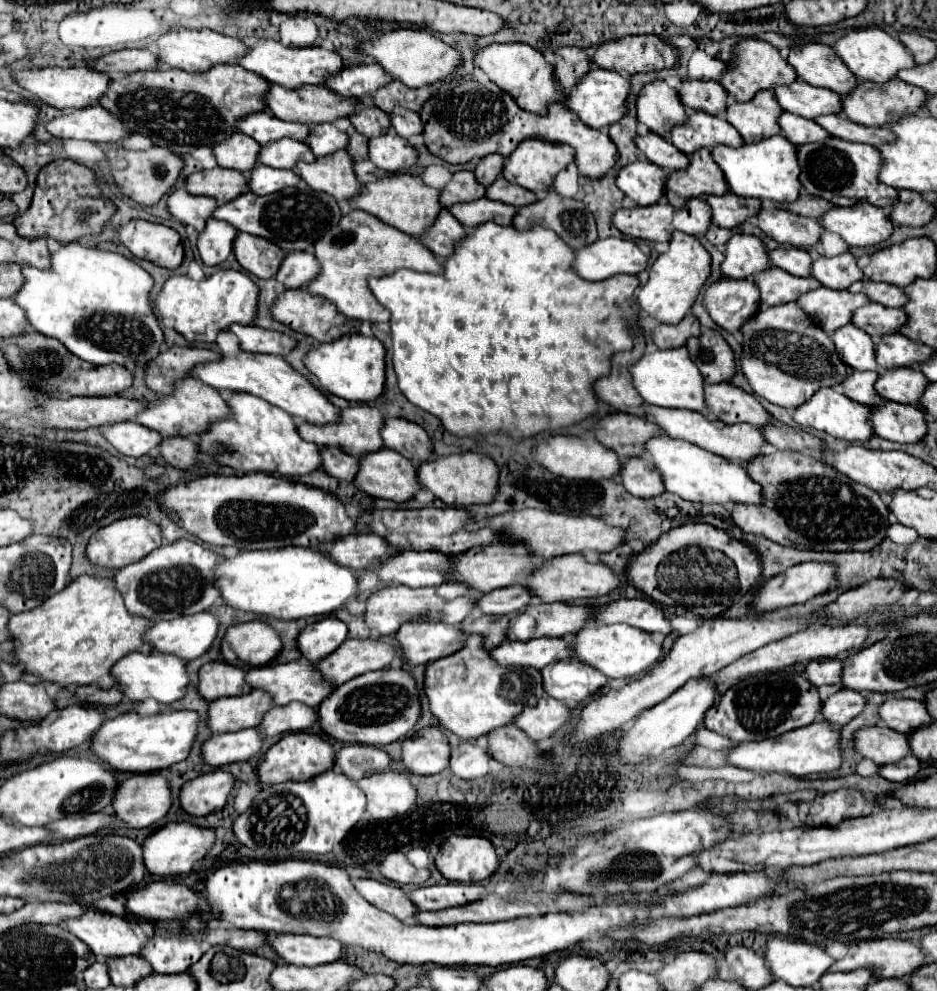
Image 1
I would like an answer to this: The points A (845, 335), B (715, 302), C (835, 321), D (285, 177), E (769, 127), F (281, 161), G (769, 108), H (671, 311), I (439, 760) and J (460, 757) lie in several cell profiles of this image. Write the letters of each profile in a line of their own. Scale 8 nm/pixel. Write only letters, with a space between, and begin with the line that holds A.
A
B
C
D
E G
F
H
I
J

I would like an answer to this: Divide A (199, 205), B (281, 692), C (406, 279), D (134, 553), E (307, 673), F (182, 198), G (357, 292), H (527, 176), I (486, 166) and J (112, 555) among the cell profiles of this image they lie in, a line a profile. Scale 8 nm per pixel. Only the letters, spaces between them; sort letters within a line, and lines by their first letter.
A F
B E
C
D J
G
H
I

